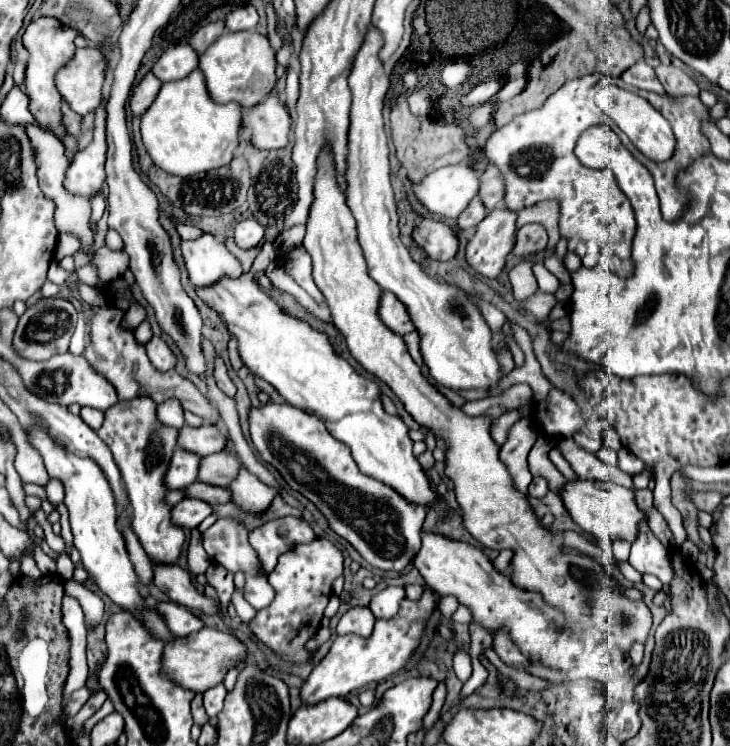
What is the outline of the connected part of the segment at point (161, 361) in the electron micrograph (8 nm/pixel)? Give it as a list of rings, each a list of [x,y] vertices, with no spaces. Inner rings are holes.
[[[152,337],[150,343],[146,343],[146,351],[148,351],[150,363],[152,363],[158,371],[170,371],[170,369],[174,369],[176,357],[174,357],[172,349],[170,349],[160,337]]]

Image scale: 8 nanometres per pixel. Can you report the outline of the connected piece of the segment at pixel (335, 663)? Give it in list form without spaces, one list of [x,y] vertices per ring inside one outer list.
[[[424,589],[422,597],[418,601],[402,601],[396,617],[390,619],[376,619],[374,631],[368,639],[362,639],[354,633],[350,635],[338,635],[328,651],[328,655],[314,667],[308,681],[302,687],[302,701],[308,705],[320,703],[330,697],[344,697],[354,689],[362,689],[366,685],[376,685],[384,681],[386,677],[398,673],[406,667],[410,655],[420,645],[422,633],[426,629],[426,623],[430,621],[434,613],[434,593],[430,589]]]

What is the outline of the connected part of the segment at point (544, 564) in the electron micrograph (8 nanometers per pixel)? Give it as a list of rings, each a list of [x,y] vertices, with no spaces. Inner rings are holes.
[[[324,147],[320,151],[316,165],[318,167],[316,167],[316,179],[314,179],[314,201],[310,205],[310,213],[308,213],[308,221],[306,221],[306,237],[302,241],[304,249],[312,257],[314,283],[324,293],[326,305],[330,307],[330,313],[334,319],[334,325],[344,335],[350,355],[368,373],[372,373],[374,377],[384,381],[394,391],[394,395],[404,403],[406,411],[420,425],[432,429],[434,435],[440,435],[446,439],[446,443],[448,443],[446,475],[454,481],[454,493],[456,493],[458,505],[462,509],[464,527],[472,533],[474,539],[478,539],[488,549],[498,549],[498,551],[512,549],[514,551],[512,581],[516,581],[516,585],[520,585],[522,589],[536,589],[538,593],[542,593],[544,601],[558,607],[566,615],[568,625],[582,625],[582,631],[576,631],[576,637],[580,637],[580,639],[608,639],[614,635],[614,639],[626,639],[626,649],[630,649],[636,641],[644,643],[648,637],[648,631],[652,627],[652,613],[650,613],[648,605],[644,601],[632,601],[632,599],[626,599],[620,595],[620,591],[618,591],[620,583],[610,579],[606,575],[604,567],[586,554],[586,548],[596,548],[594,543],[574,531],[552,533],[552,531],[546,531],[540,527],[540,521],[534,515],[532,507],[528,505],[526,495],[522,495],[514,489],[508,469],[498,459],[498,445],[490,437],[492,419],[484,417],[484,415],[468,417],[458,407],[452,407],[448,403],[448,399],[444,395],[440,395],[426,381],[426,377],[420,373],[420,367],[412,361],[412,357],[408,357],[408,349],[404,349],[404,339],[400,335],[392,333],[390,329],[384,329],[384,325],[380,325],[380,317],[376,317],[376,301],[380,301],[380,287],[366,273],[364,253],[360,249],[360,243],[356,237],[356,219],[352,217],[352,213],[344,201],[344,191],[340,189],[340,185],[336,181],[334,157],[328,147]],[[560,539],[564,539],[563,547],[577,550],[580,555],[588,557],[578,557],[576,553],[562,553]]]

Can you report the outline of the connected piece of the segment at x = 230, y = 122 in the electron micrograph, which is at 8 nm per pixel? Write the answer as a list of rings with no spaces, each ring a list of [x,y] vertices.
[[[194,69],[180,81],[164,83],[140,119],[142,143],[156,167],[170,175],[188,177],[200,171],[210,171],[228,165],[232,151],[240,139],[240,113],[238,103],[216,105],[204,85],[204,75]]]

